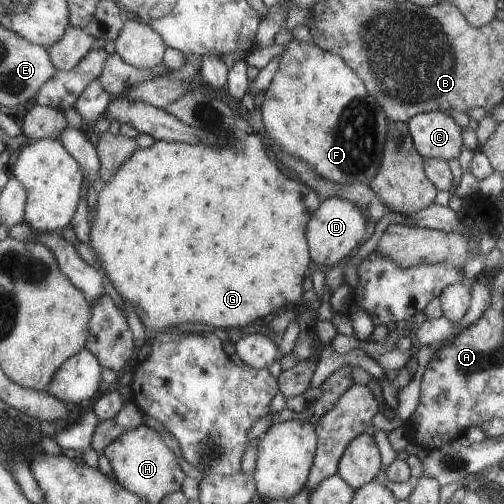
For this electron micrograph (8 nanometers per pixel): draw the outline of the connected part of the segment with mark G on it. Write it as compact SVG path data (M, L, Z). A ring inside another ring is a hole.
M255 133L235 135L230 143L221 146L207 143L176 143L155 141L148 148L137 148L113 174L111 180L97 190L95 215L89 232L89 245L97 256L105 277L109 278L119 296L133 307L147 334L175 328L181 322L197 322L211 328L227 329L243 327L283 308L285 304L298 304L307 310L307 302L301 297L301 282L309 268L308 244L305 244L305 224L320 206L320 199L309 187L284 175L267 157L260 137Z

